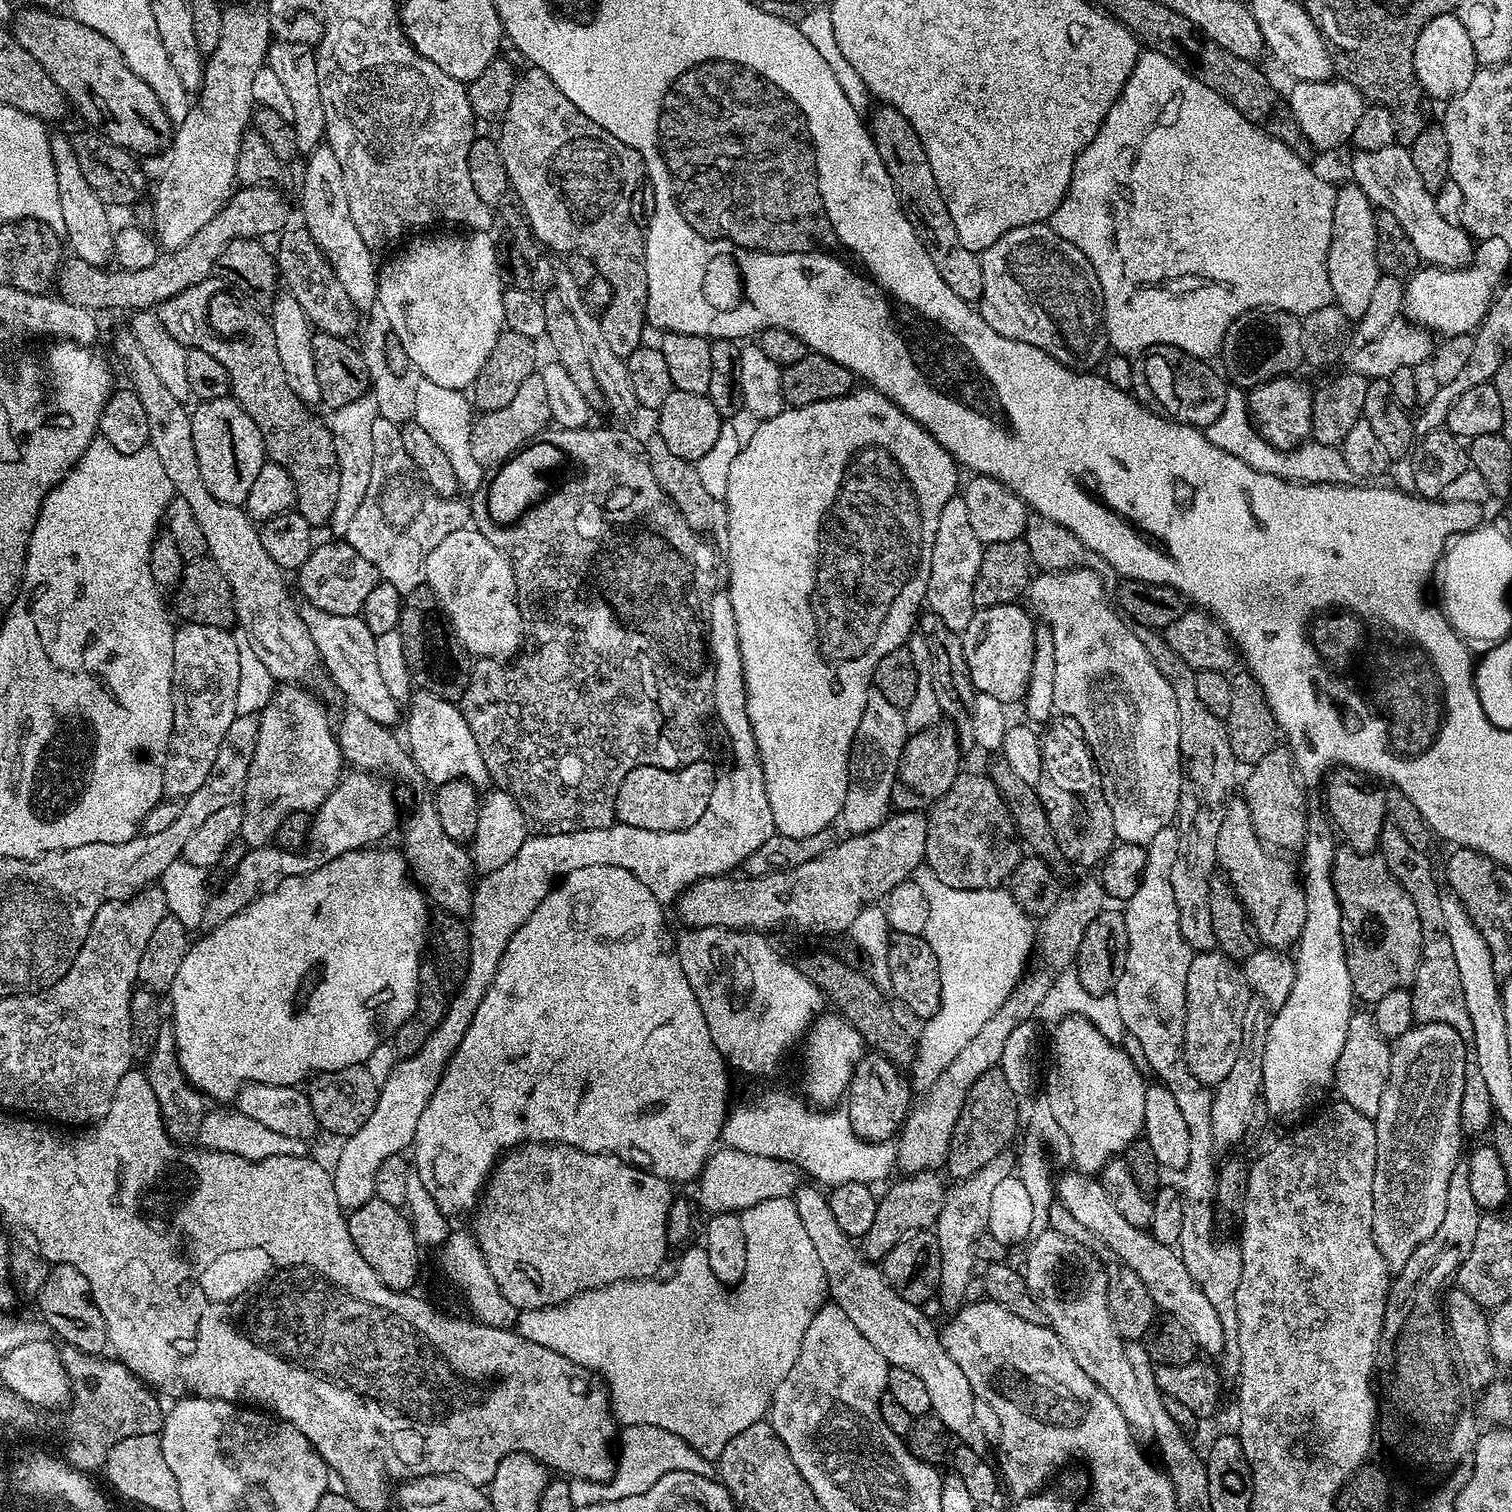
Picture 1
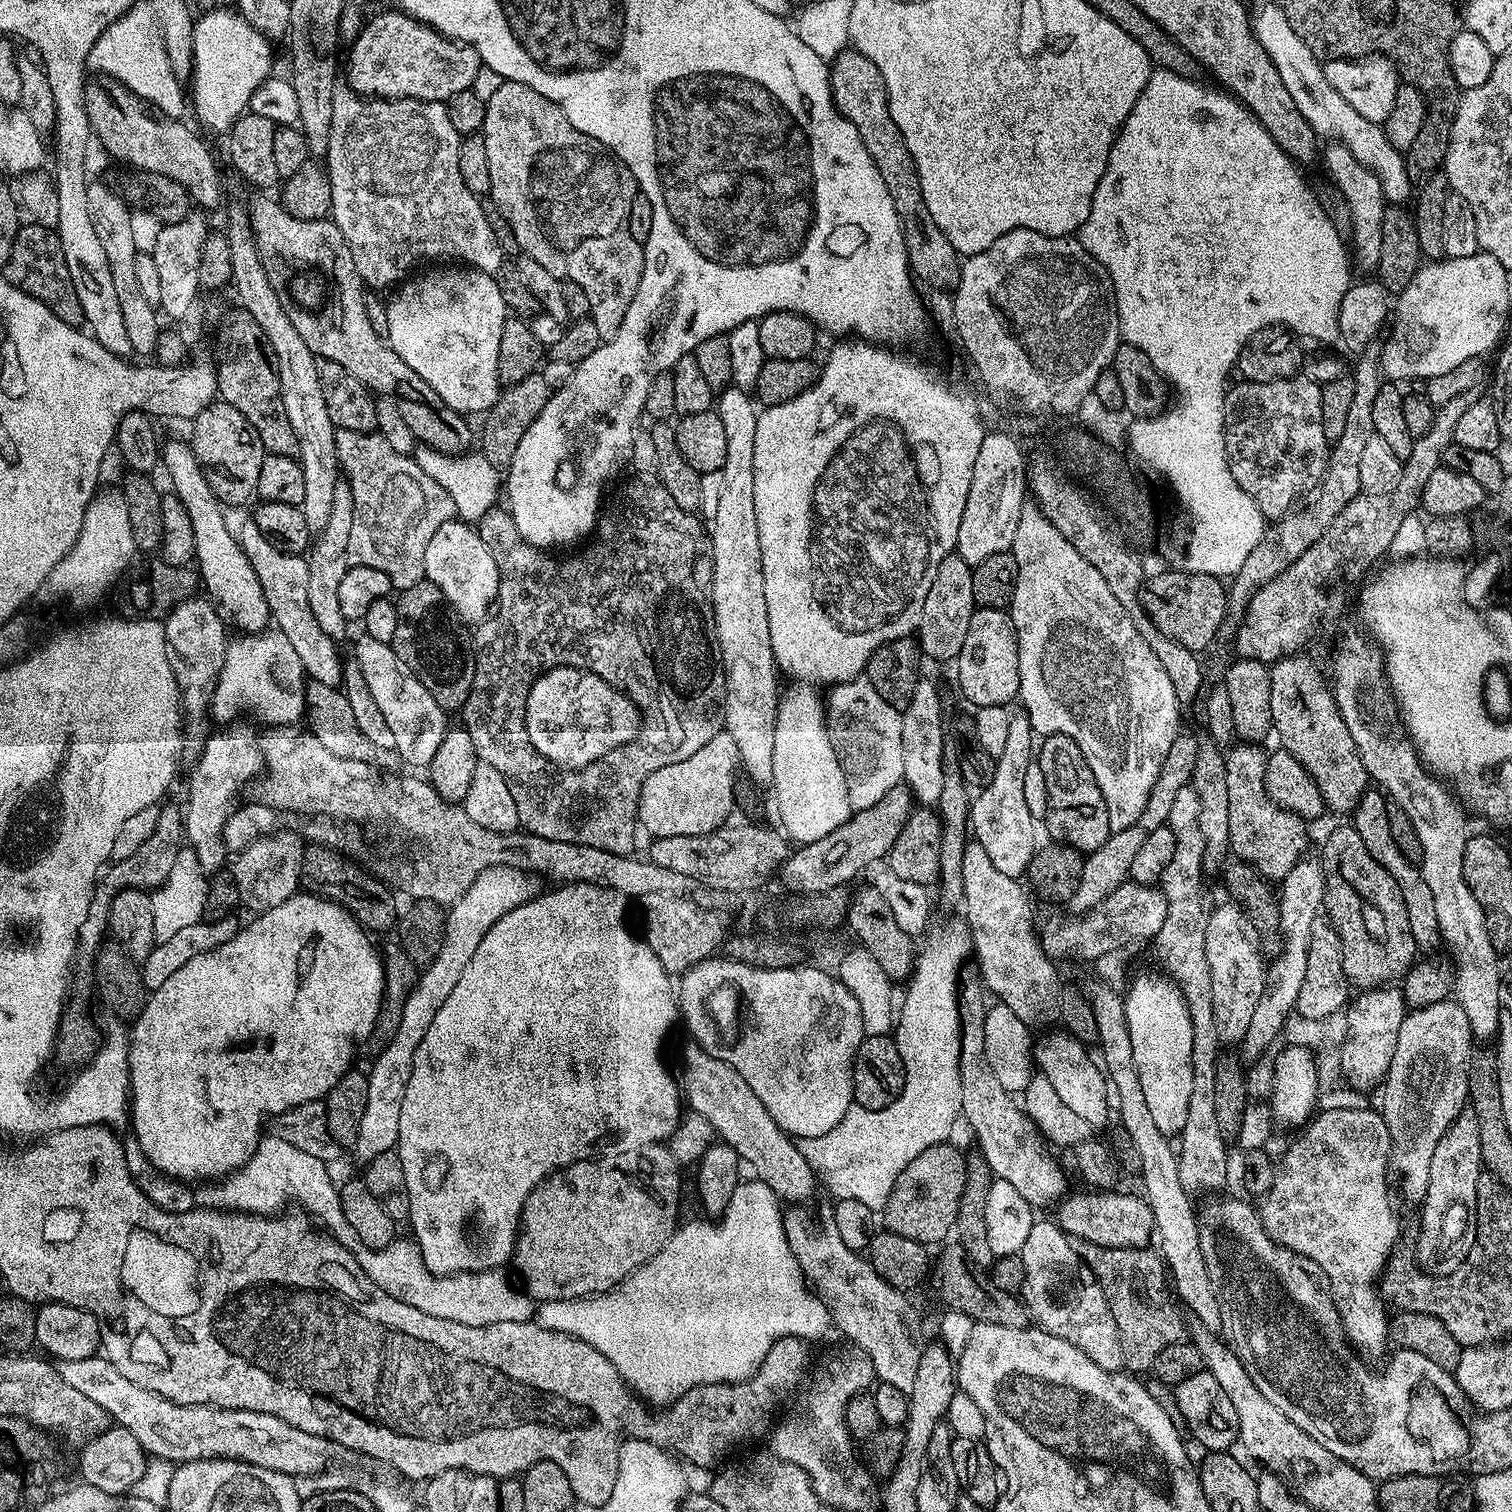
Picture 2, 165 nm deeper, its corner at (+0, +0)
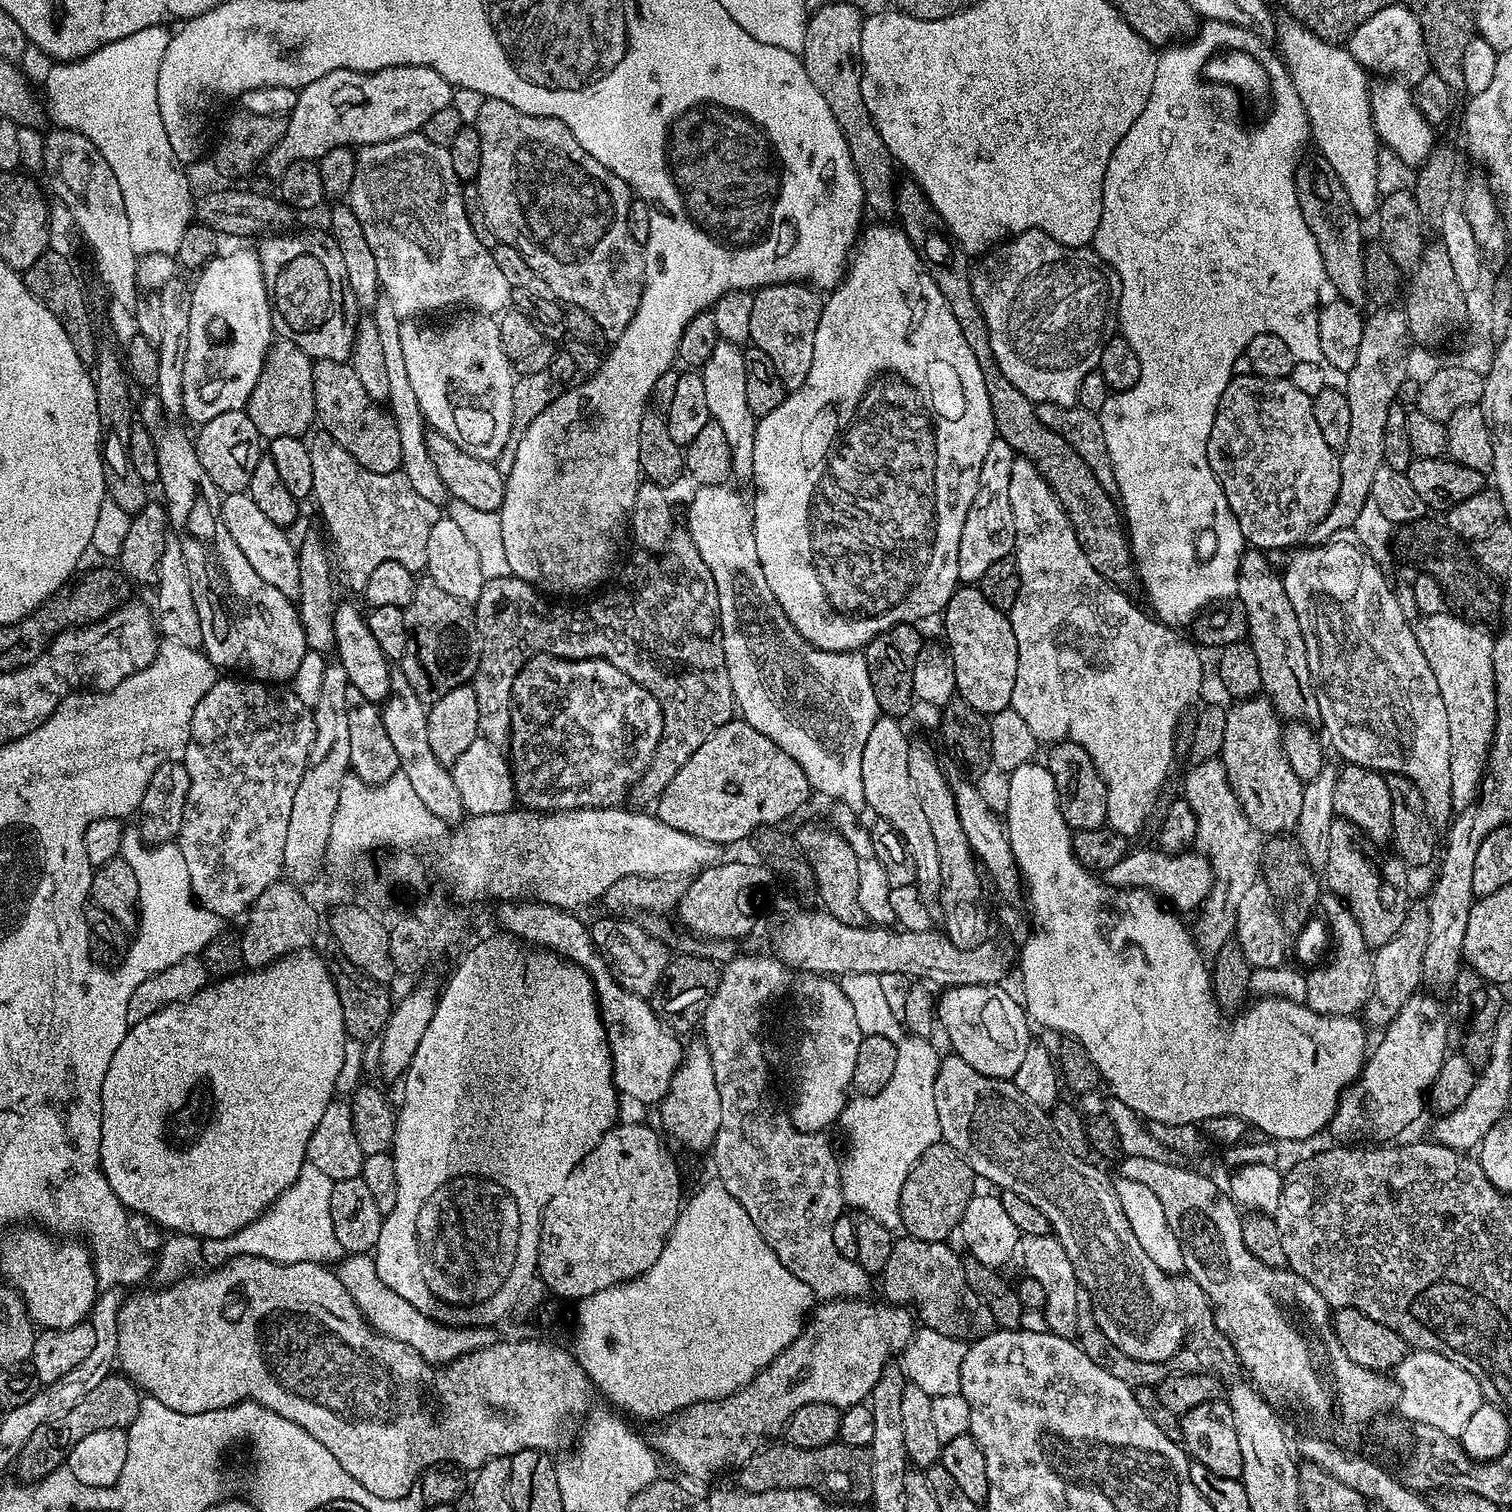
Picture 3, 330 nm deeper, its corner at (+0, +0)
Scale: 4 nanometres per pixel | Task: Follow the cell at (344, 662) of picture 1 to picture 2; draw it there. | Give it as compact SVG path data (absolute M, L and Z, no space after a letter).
M254 522L242 525L240 532L238 528L238 539L250 566L254 566L254 574L258 574L262 594L268 603L268 615L278 631L290 638L305 673L313 680L337 687L342 680L342 663L336 657L337 641L324 633L322 626L318 626L306 602L306 586L310 586L307 559L303 555L295 556L278 550L278 546L271 544Z

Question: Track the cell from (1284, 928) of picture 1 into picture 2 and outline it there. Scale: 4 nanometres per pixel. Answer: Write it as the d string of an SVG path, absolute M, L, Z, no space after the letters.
M1236 742L1231 745L1232 749L1227 749L1224 765L1226 766L1226 802L1230 810L1230 834L1228 835L1228 847L1231 855L1237 860L1245 860L1248 864L1255 866L1260 875L1269 882L1281 882L1290 873L1291 868L1306 856L1308 848L1308 828L1309 825L1298 814L1294 814L1290 810L1286 810L1282 806L1276 804L1270 798L1270 794L1266 790L1266 762L1269 758L1267 751L1260 749L1261 745L1256 742Z

